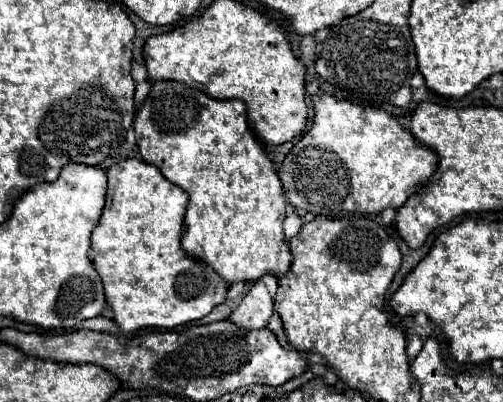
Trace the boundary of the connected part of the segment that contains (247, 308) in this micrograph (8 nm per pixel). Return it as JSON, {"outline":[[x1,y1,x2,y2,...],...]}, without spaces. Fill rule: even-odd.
{"outline":[[258,281,250,287,250,291,244,295,240,305,232,311,230,321,238,327,244,329,266,329,274,307,272,307,272,297,266,291,264,283]]}

